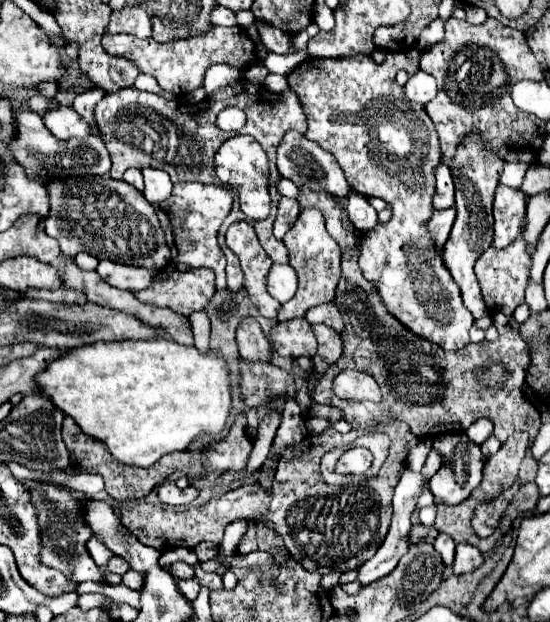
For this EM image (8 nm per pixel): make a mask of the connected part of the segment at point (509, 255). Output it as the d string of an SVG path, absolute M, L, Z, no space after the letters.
M520 235L506 249L496 251L494 247L490 247L488 251L480 255L480 259L476 261L476 277L482 287L482 297L490 313L512 315L514 309L520 303L524 303L524 289L528 285L528 269L530 269L530 253L528 253L528 243L524 235Z

